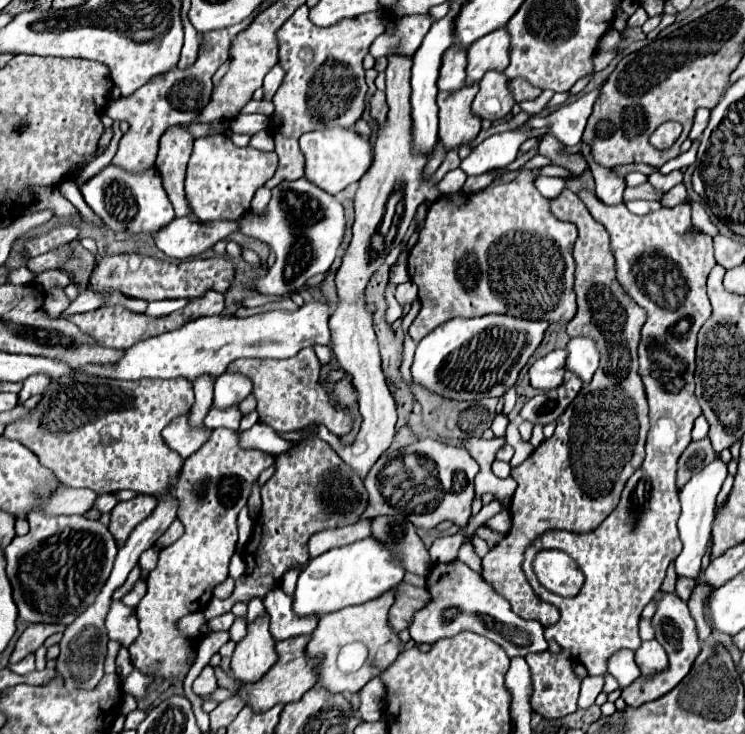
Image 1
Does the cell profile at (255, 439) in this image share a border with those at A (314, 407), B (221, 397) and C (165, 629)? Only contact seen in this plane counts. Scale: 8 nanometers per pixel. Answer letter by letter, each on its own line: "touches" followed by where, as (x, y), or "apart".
A: touches (269, 426)
B: apart
C: touches (252, 449)

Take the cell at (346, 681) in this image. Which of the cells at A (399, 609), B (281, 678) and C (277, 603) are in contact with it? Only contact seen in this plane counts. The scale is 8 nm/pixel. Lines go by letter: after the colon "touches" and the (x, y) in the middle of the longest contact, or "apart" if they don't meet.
A: touches (387, 613)
B: touches (311, 659)
C: touches (315, 626)

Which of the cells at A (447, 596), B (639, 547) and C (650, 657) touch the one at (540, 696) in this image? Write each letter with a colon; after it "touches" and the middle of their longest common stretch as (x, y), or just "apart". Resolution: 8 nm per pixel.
A: touches (535, 651)
B: touches (568, 652)
C: apart

